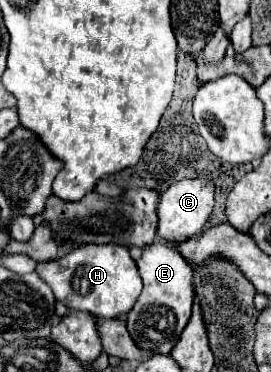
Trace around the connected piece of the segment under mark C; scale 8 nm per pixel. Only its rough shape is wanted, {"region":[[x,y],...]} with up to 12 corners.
{"region":[[205,175],[163,191],[157,235],[167,243],[201,233],[215,205]]}

